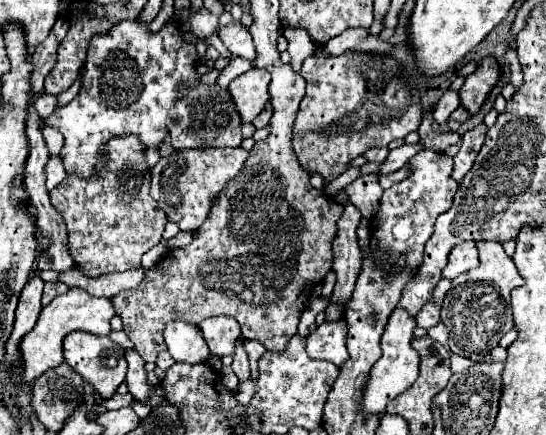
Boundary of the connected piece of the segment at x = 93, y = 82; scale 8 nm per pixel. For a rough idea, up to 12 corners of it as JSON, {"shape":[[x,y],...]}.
{"shape":[[179,19],[91,39],[79,95],[45,121],[67,173],[91,177],[113,135],[167,139],[195,75]]}

